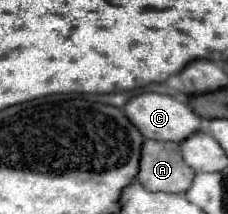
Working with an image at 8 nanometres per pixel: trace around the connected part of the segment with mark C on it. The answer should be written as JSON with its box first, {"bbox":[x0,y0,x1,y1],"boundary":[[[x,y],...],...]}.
{"bbox":[124,93,202,143],"boundary":[[[140,93],[140,95],[132,97],[124,105],[124,113],[128,115],[128,119],[132,119],[132,123],[136,123],[138,131],[146,139],[156,139],[156,141],[178,141],[180,143],[202,127],[202,119],[198,115],[194,115],[186,103],[182,103],[170,95],[160,95],[160,93]]]}

